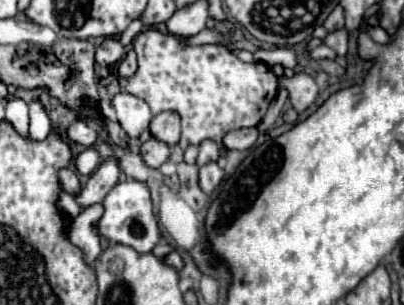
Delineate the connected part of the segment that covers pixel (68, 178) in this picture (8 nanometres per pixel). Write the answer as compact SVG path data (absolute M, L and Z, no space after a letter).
M62 169L60 171L60 183L62 183L62 189L70 195L78 195L80 189L82 189L82 183L72 169Z

